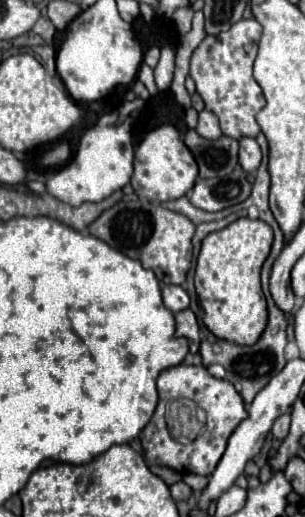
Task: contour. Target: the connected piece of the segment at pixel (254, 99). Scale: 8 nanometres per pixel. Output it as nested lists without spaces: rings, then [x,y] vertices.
[[[256,18],[240,20],[226,32],[216,36],[208,34],[190,58],[190,78],[196,82],[196,90],[202,96],[206,110],[214,112],[220,120],[222,132],[236,140],[246,136],[256,138],[260,134],[256,114],[264,108],[264,92],[252,76],[260,32],[262,26]]]

